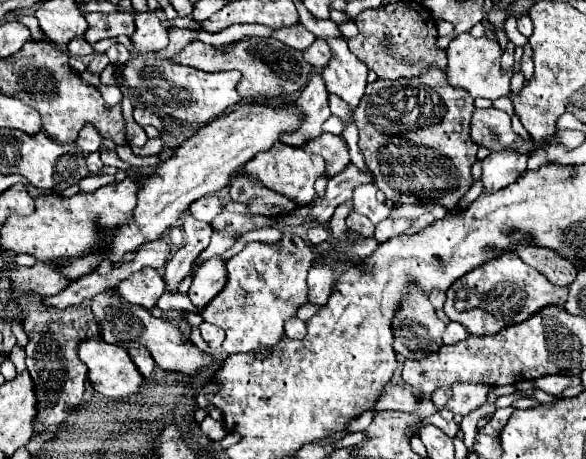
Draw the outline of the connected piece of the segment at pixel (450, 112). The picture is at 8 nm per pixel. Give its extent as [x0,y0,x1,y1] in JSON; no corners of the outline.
[353,68,479,210]

